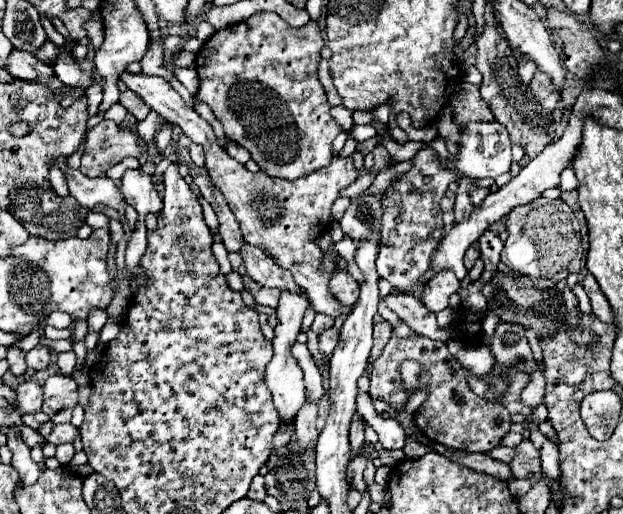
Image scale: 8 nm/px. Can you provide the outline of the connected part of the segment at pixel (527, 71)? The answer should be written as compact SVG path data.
M521 58L521 60L519 60L519 76L521 76L523 84L529 84L529 82L533 80L533 74L535 74L533 64L529 64L529 60Z

